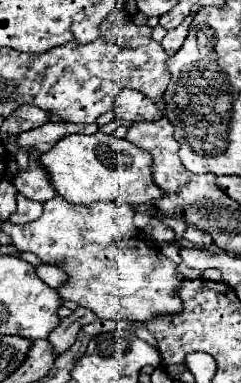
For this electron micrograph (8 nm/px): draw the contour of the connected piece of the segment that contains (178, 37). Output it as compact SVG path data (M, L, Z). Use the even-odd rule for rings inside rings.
M191 16L185 18L175 30L167 32L167 36L161 40L161 46L165 48L167 56L173 56L173 54L183 46L183 42L185 42L185 38L187 38L187 34L189 34L189 24L191 24L191 22L193 22Z

